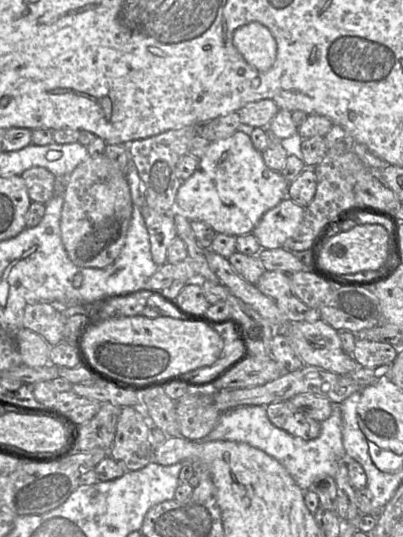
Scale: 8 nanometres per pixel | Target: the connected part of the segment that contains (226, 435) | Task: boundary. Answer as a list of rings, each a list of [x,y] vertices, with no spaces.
[[[333,404],[332,414],[321,422],[320,435],[304,440],[276,427],[267,416],[266,406],[239,406],[221,414],[214,429],[201,441],[234,441],[247,443],[277,460],[290,474],[302,491],[310,489],[321,475],[336,475],[339,464],[345,461],[346,451],[342,441],[342,413],[340,404]]]

